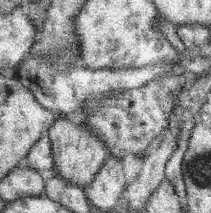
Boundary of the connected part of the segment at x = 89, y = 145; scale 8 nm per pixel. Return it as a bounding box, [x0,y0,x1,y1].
[48,117,111,188]

